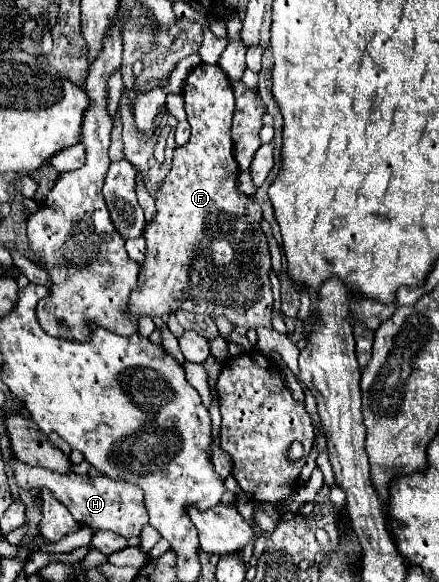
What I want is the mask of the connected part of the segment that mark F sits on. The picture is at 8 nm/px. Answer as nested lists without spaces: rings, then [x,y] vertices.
[[[197,65],[189,71],[183,85],[185,113],[191,125],[191,137],[185,145],[173,149],[173,163],[165,179],[155,193],[157,213],[145,227],[145,261],[139,271],[139,285],[131,291],[127,311],[135,317],[155,317],[177,309],[203,313],[203,315],[225,315],[231,323],[245,329],[271,327],[273,293],[271,293],[271,257],[267,235],[261,229],[261,207],[259,203],[241,193],[237,187],[239,165],[233,157],[231,141],[231,119],[233,119],[233,89],[219,65]]]

